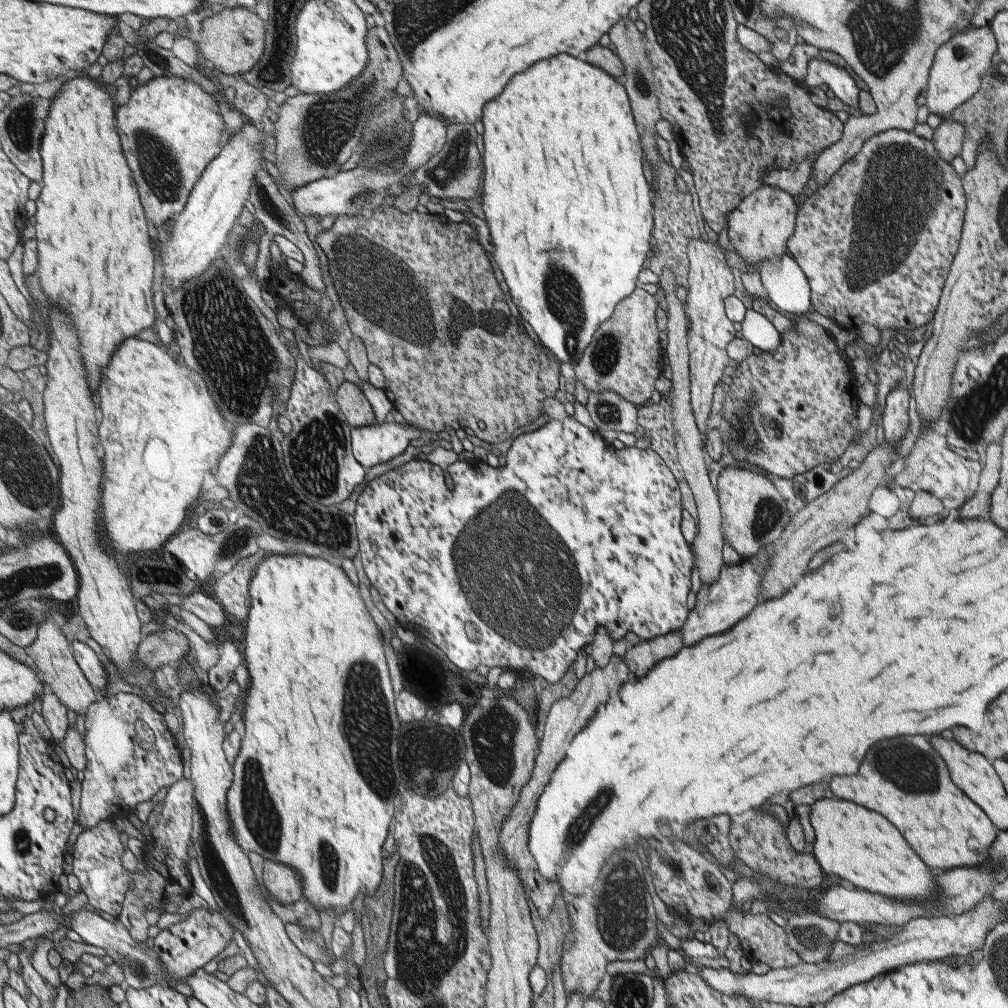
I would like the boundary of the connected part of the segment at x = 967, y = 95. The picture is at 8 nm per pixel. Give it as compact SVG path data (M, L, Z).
M988 25L974 28L970 32L957 33L952 37L952 42L948 40L942 44L936 51L928 73L928 86L922 92L930 112L939 116L952 113L956 107L977 95L984 83L984 76L993 67L994 54L997 54L997 42Z

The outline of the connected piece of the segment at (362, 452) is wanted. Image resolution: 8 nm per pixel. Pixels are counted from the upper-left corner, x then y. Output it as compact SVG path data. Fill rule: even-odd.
M377 422L370 426L359 426L353 428L351 432L351 443L352 443L352 454L355 459L364 467L366 470L376 469L379 464L386 463L396 456L400 456L412 440L420 438L422 429L417 426L400 425L400 423L388 423L388 422Z

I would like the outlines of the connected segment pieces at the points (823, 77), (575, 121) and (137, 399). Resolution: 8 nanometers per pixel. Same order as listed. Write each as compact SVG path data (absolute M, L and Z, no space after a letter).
M820 60L818 62L818 86L822 84L830 84L833 89L832 94L836 98L840 98L844 104L855 107L857 110L861 89L856 86L854 78L846 70L833 66L826 60Z
M566 53L557 54L552 59L540 60L532 72L524 72L524 76L516 76L512 80L512 88L500 96L500 100L488 102L483 115L484 125L484 158L483 186L480 197L482 198L482 210L494 240L494 260L504 274L504 280L508 284L508 290L512 296L516 296L516 304L520 304L520 312L524 312L524 320L534 330L534 334L542 340L542 344L549 348L558 359L574 365L581 362L586 346L594 338L605 320L611 318L616 305L630 296L636 288L636 280L640 270L644 268L644 262L650 254L650 240L652 240L652 198L650 188L642 172L642 144L636 132L634 124L635 116L630 110L630 96L626 96L626 86L618 84L616 78L604 72L596 65L582 62L575 56Z
M132 337L126 339L119 350L115 352L112 364L105 368L98 392L104 414L101 435L107 466L102 488L104 536L106 544L112 544L116 550L120 550L120 546L122 550L132 552L158 550L192 520L192 508L196 508L196 500L204 496L204 484L212 486L223 456L234 444L236 428L220 412L204 376L190 370L186 364L176 362L164 348Z

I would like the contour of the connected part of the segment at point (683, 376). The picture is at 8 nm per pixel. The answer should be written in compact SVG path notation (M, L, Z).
M664 269L662 276L659 276L658 285L663 290L664 299L663 306L667 312L667 336L668 345L666 346L666 358L670 362L670 370L672 370L671 383L672 390L669 395L669 401L673 406L673 425L675 426L675 445L678 453L678 464L684 471L685 481L689 485L693 498L696 501L698 512L698 532L696 538L692 541L692 548L696 550L696 564L700 571L700 578L703 584L713 583L719 576L725 562L722 558L722 549L726 544L723 533L722 512L720 512L720 504L718 504L718 494L710 481L708 472L708 460L705 452L705 439L701 434L701 430L697 427L695 416L691 407L691 382L689 371L689 348L687 330L689 322L683 303L676 296L676 278L670 269Z

